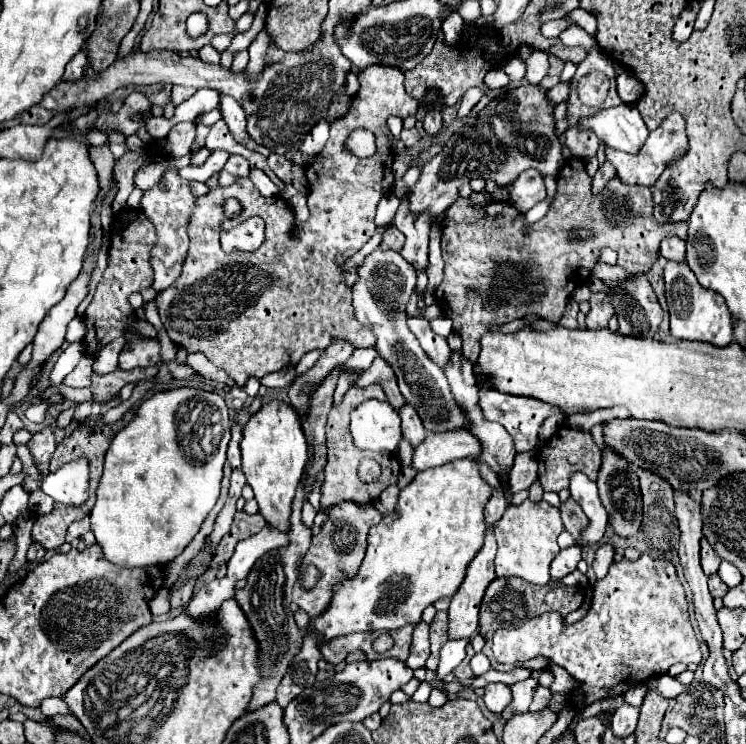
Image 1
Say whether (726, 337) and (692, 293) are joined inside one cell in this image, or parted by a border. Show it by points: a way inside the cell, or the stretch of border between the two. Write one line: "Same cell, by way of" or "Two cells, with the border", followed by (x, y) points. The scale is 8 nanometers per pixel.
Same cell, by way of (725, 329)

